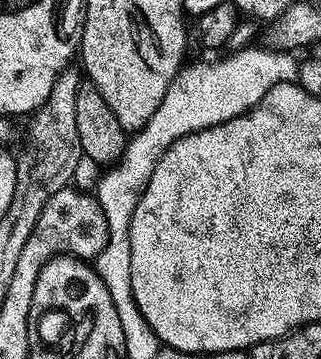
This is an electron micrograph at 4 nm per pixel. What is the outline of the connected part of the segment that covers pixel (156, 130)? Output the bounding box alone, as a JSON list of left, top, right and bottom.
[96,48,299,262]

